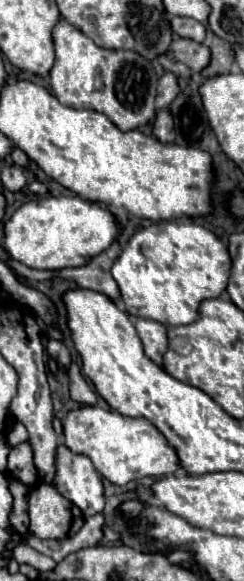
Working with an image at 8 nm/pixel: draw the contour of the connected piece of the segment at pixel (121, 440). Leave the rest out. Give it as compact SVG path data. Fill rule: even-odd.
M98 406L72 410L64 420L64 444L92 460L96 470L114 484L128 484L144 476L168 476L180 468L178 452L166 442L164 434L146 418L128 418Z

